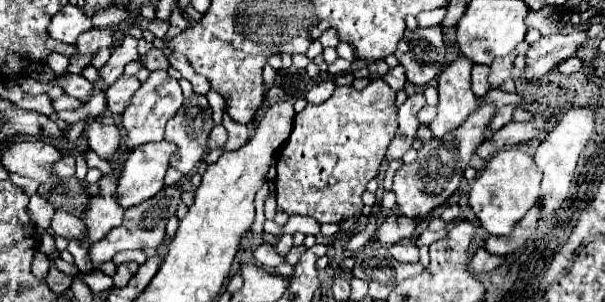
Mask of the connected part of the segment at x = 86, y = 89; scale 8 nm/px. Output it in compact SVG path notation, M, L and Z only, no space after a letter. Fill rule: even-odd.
M67 73L65 77L59 79L59 83L63 85L63 89L65 89L67 95L73 95L73 97L77 97L81 101L89 99L93 95L93 91L95 91L93 83L87 81L83 75L71 75L71 73Z

